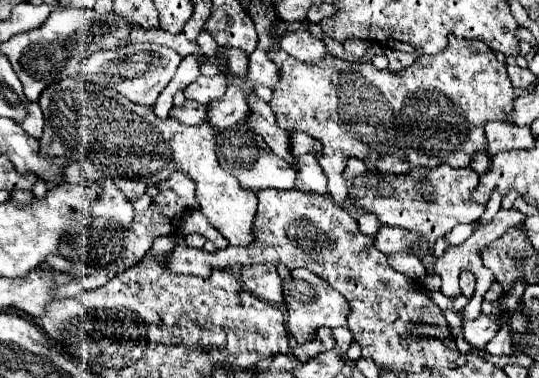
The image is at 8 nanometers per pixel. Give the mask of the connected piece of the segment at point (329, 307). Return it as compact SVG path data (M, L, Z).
M295 269L287 279L283 279L283 293L289 307L289 331L297 343L307 343L321 327L335 329L347 325L349 303L319 275L307 269Z

